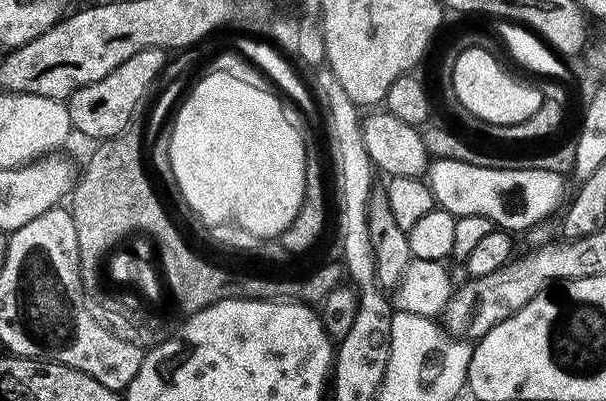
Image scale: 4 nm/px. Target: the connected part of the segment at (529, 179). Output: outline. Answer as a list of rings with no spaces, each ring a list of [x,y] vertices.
[[[435,158],[430,161],[425,179],[431,185],[438,207],[457,218],[465,214],[481,214],[512,234],[518,234],[522,228],[530,230],[542,225],[546,216],[555,211],[558,213],[564,203],[564,177],[553,170],[493,170],[489,166]]]

